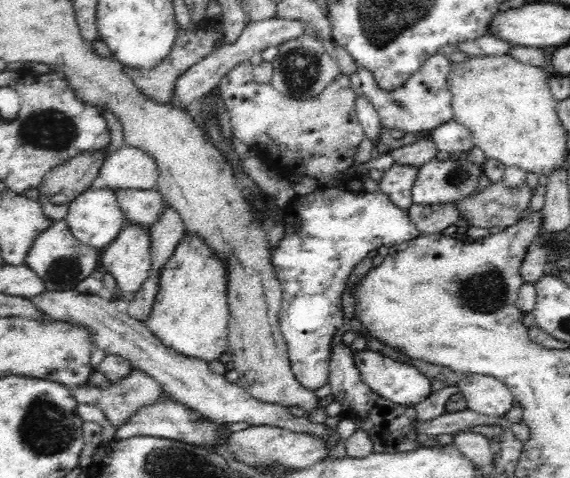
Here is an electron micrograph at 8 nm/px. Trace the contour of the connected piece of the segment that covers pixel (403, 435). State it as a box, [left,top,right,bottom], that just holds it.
[329,337,420,453]

